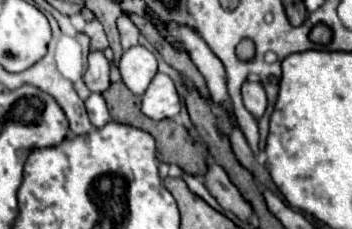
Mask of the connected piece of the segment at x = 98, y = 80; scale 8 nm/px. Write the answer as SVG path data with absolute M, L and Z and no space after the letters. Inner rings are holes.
M90 52L88 70L84 74L84 82L90 92L104 92L110 86L110 62L102 52Z

